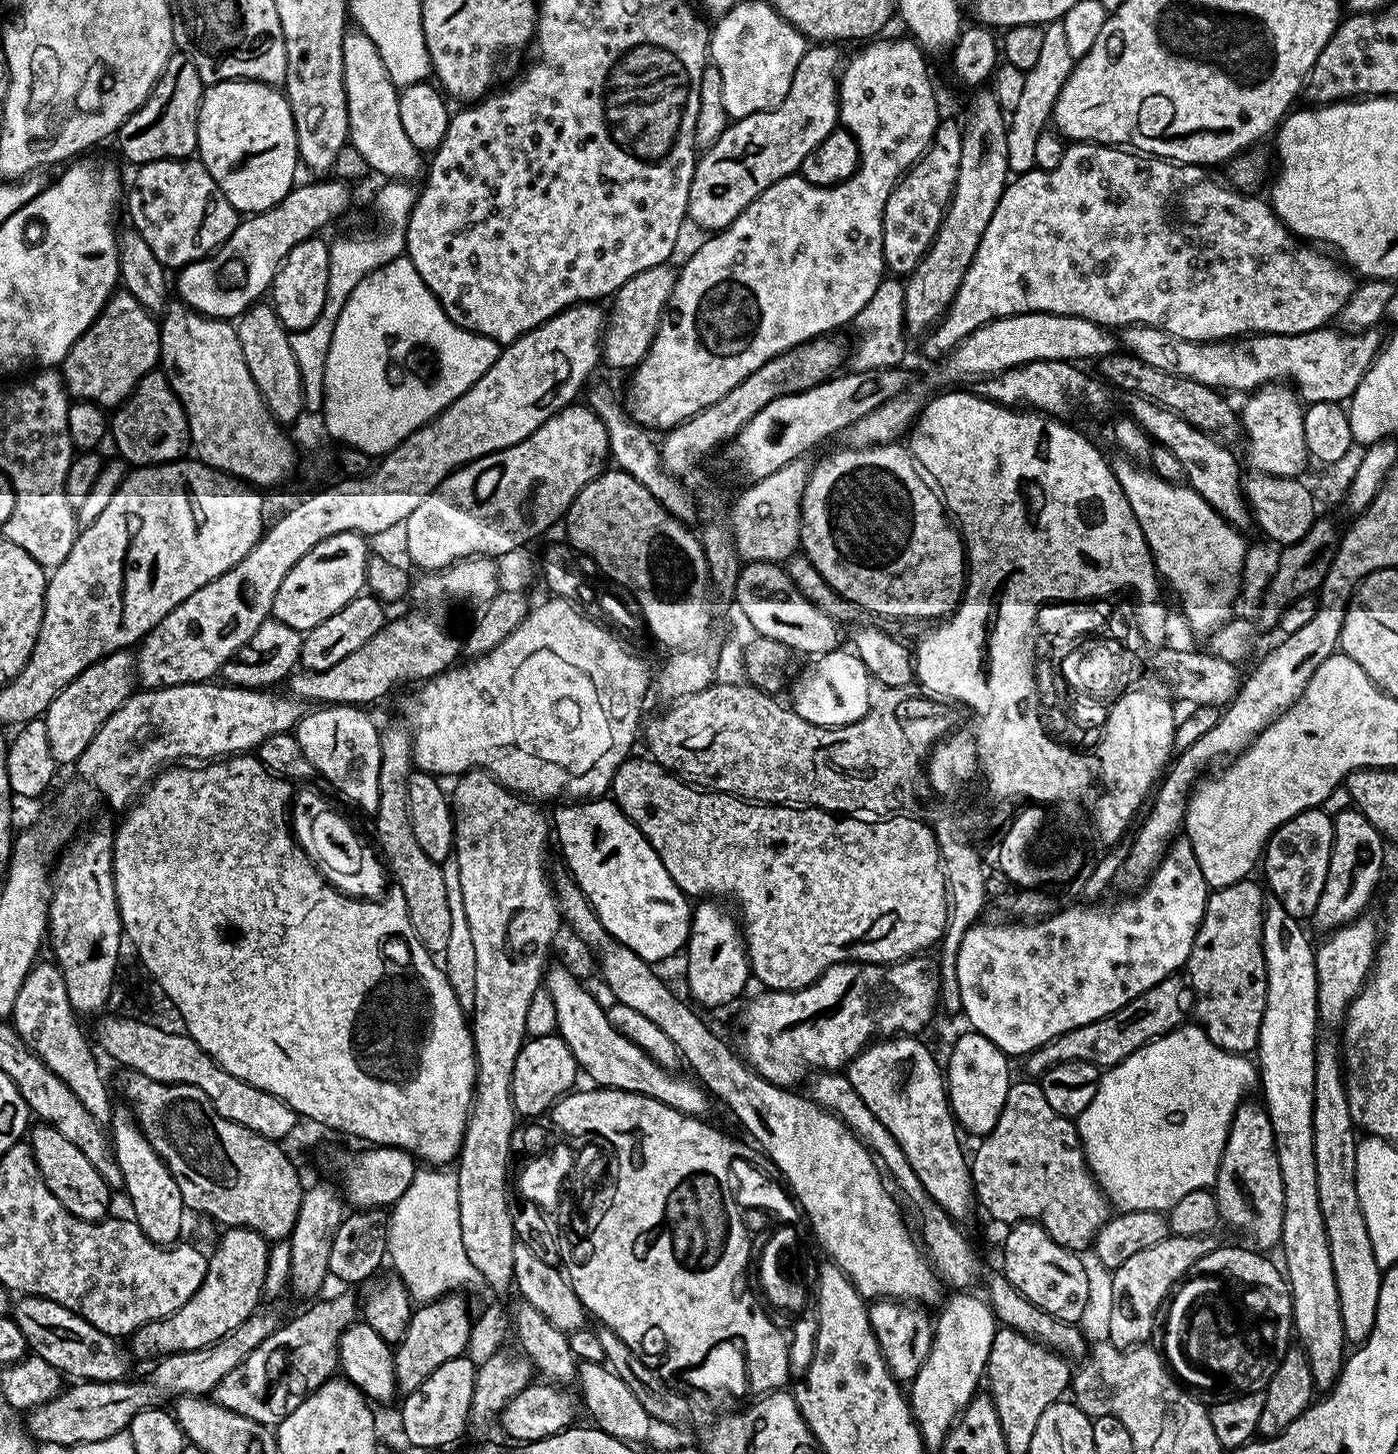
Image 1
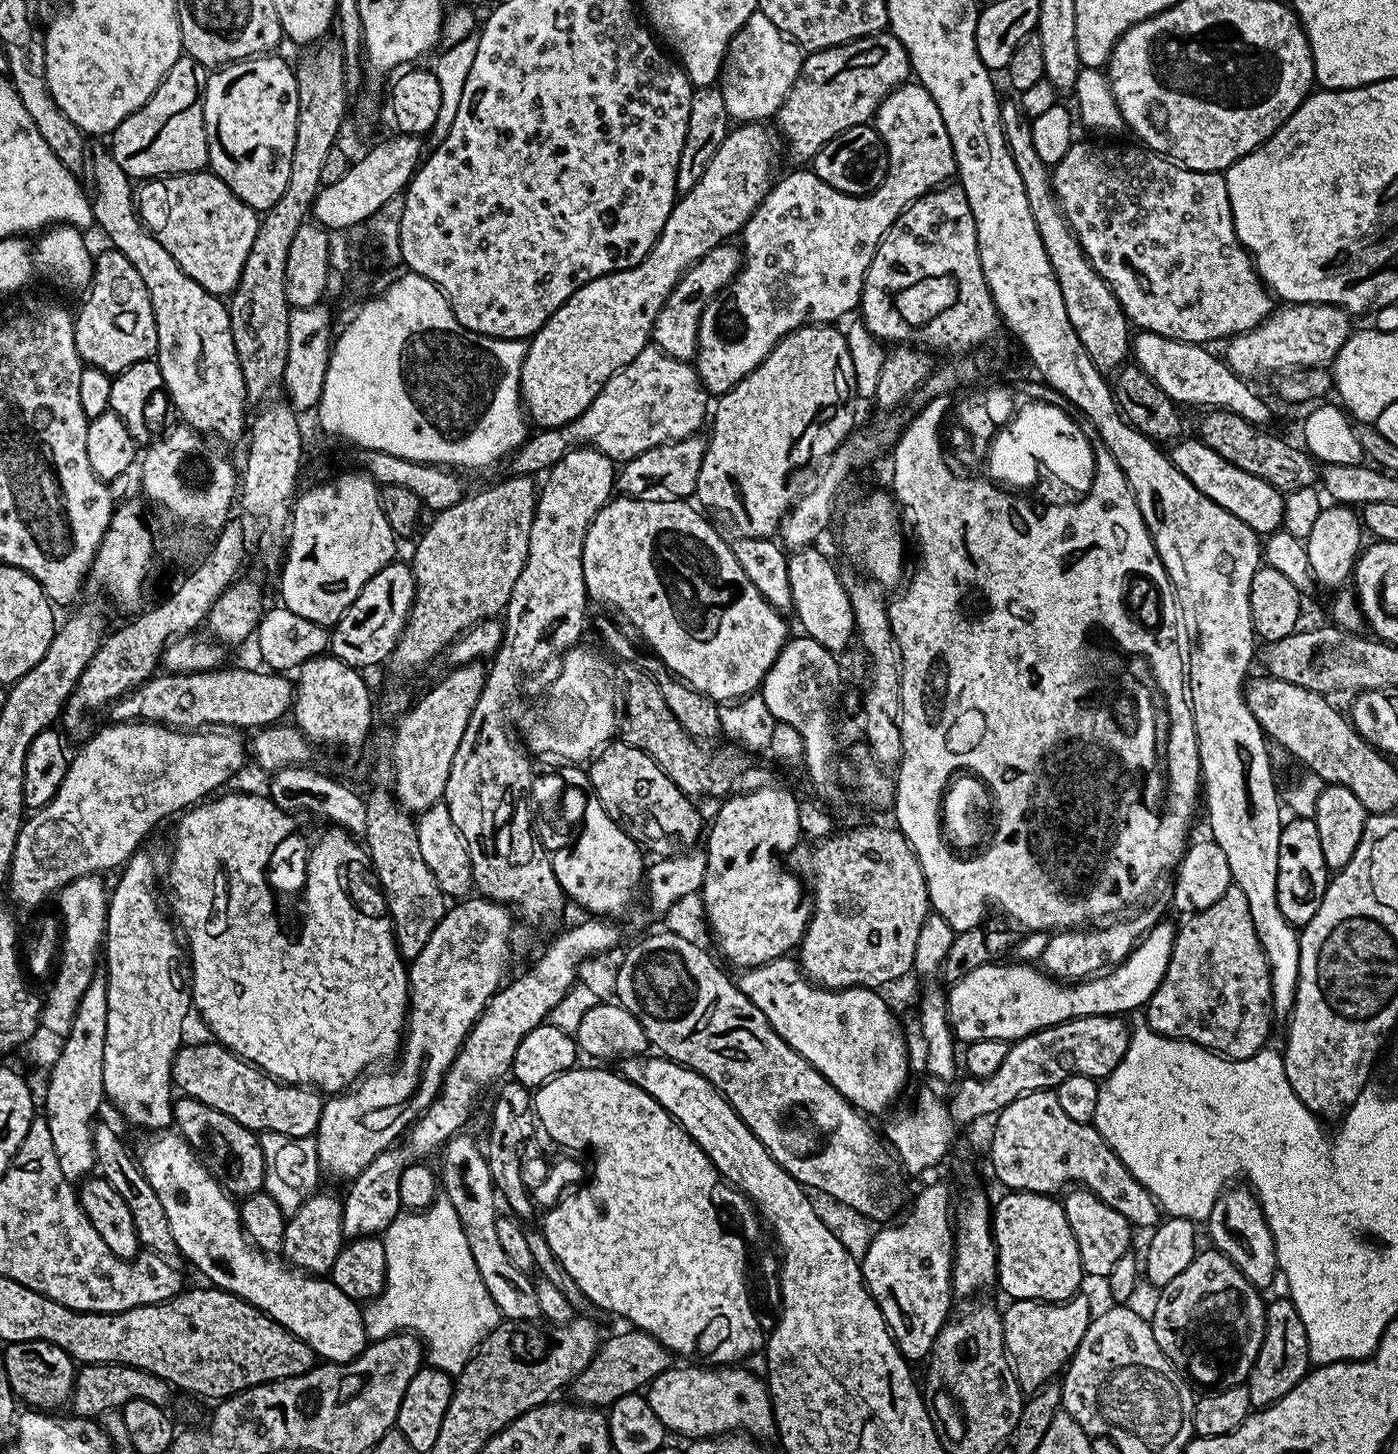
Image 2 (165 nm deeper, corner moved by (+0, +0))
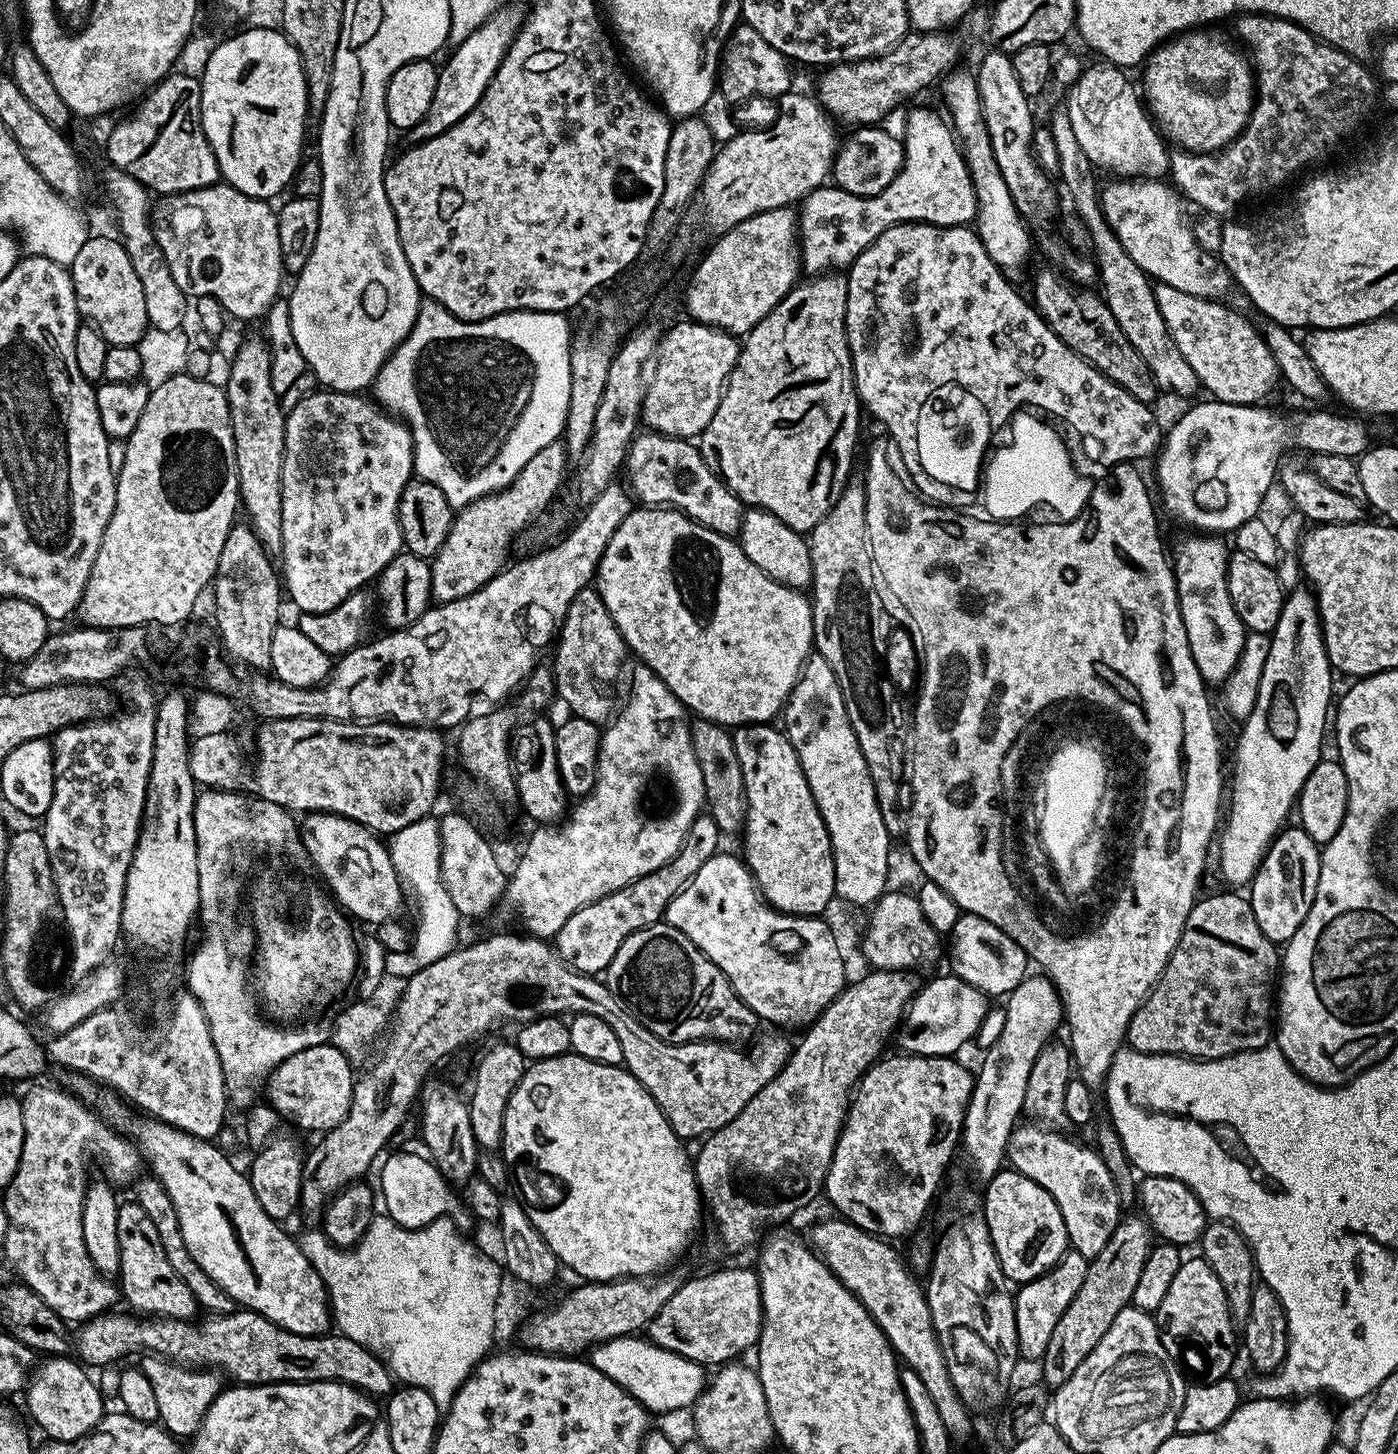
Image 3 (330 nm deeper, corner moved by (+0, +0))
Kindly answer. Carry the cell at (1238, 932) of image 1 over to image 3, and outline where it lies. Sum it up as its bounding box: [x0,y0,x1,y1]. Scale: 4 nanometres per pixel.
[1126,890,1282,1060]

